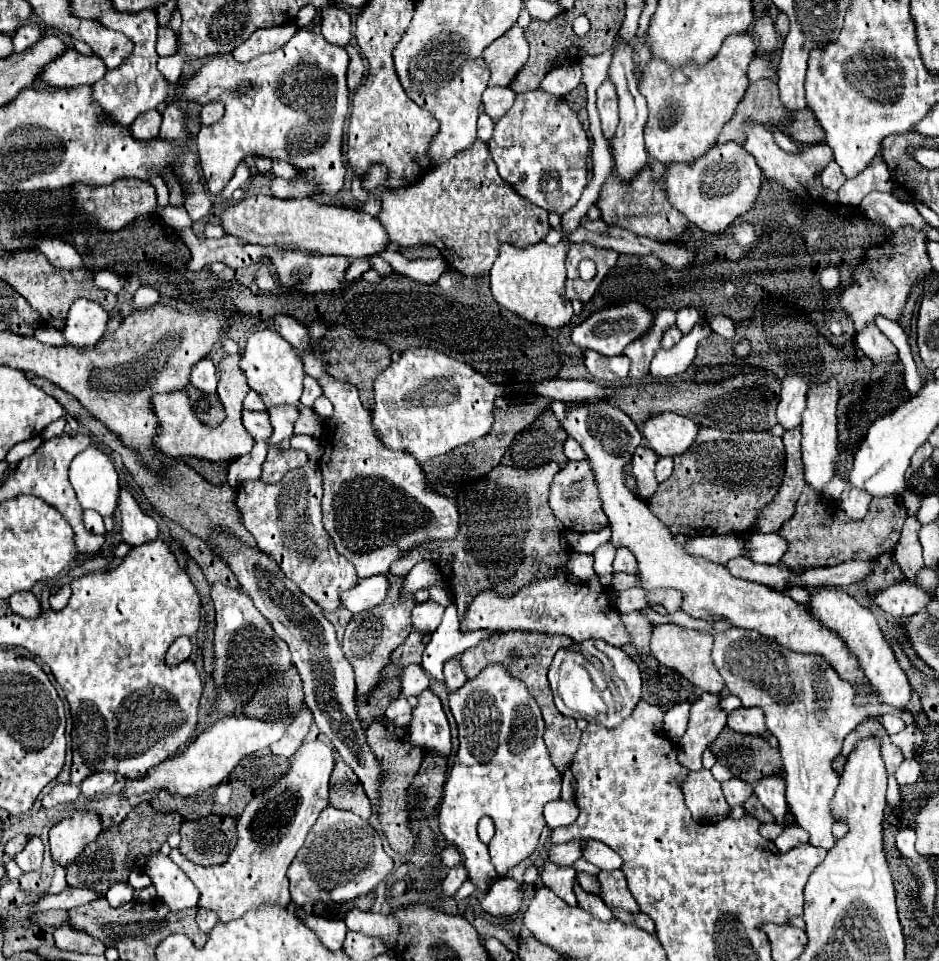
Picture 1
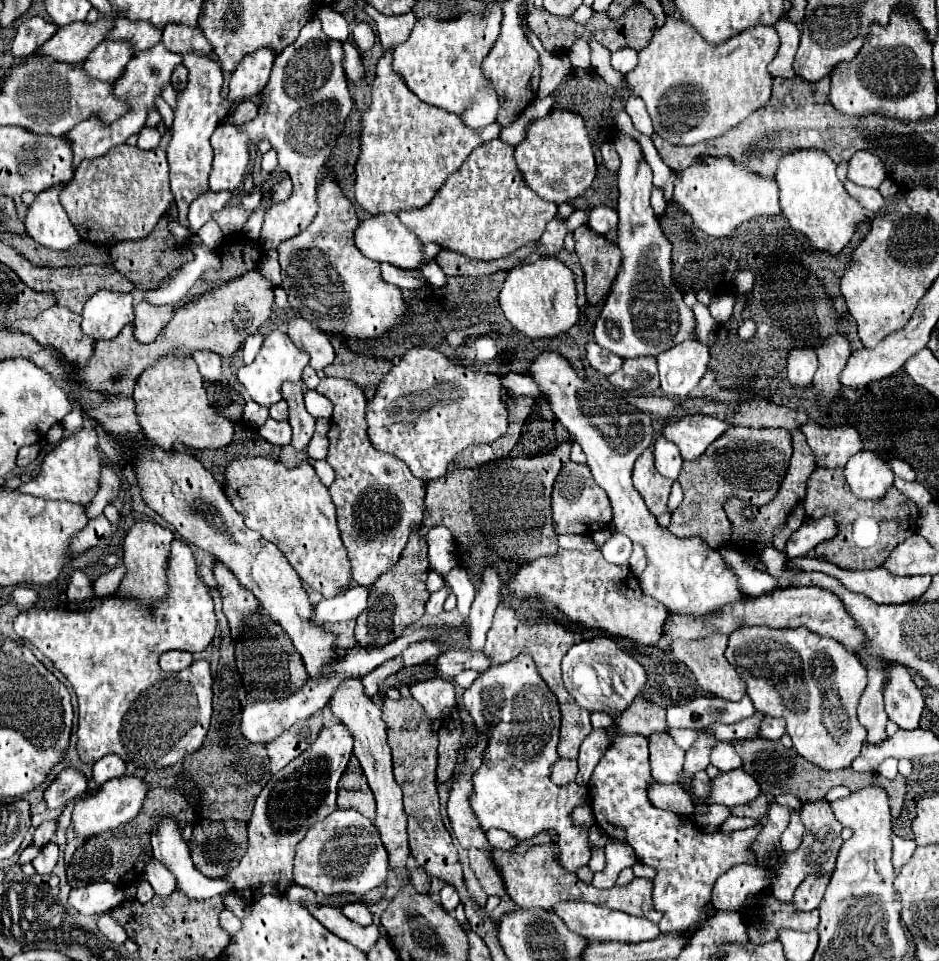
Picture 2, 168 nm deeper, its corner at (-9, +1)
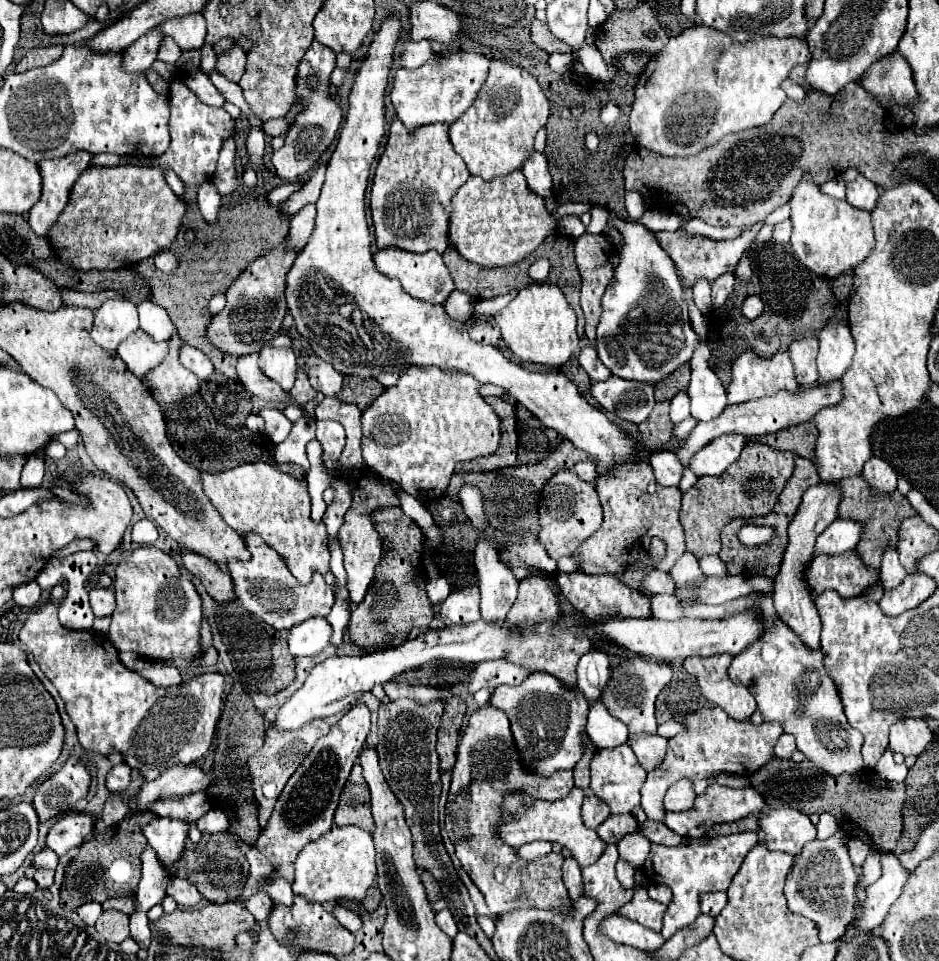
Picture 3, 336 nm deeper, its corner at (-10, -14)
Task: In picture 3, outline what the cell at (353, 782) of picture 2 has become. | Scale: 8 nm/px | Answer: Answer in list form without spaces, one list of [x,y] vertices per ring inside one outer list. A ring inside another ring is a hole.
[[[355,764],[355,768],[351,770],[351,776],[347,778],[343,796],[335,812],[335,824],[337,826],[353,824],[369,834],[373,834],[375,830],[373,816],[371,816],[371,804],[369,804],[369,788],[367,788],[367,782],[363,780],[359,764]]]

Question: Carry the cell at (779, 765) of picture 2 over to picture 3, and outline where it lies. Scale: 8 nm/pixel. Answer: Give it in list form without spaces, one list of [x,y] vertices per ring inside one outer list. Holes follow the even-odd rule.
[[[773,758],[749,778],[751,786],[765,798],[769,808],[795,808],[803,814],[831,812],[841,830],[853,838],[859,838],[877,852],[891,852],[901,836],[903,826],[903,804],[905,804],[905,784],[887,782],[877,776],[875,770],[863,768],[857,774],[843,774],[837,778],[827,776],[809,760],[793,762]]]

